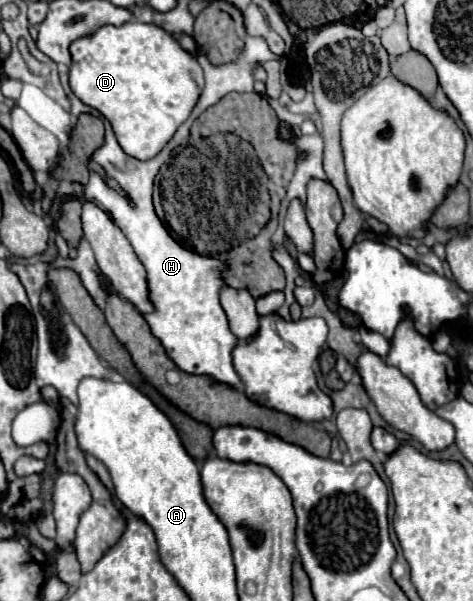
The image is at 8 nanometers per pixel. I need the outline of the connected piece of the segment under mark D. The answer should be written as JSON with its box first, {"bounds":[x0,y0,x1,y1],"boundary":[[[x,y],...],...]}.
{"bounds":[69,20,205,160],"boundary":[[[137,20],[125,22],[123,26],[103,26],[93,36],[75,40],[71,44],[71,58],[69,84],[73,94],[111,122],[123,152],[137,160],[151,160],[165,148],[175,130],[189,118],[205,84],[197,54],[183,50],[167,30]]]}

